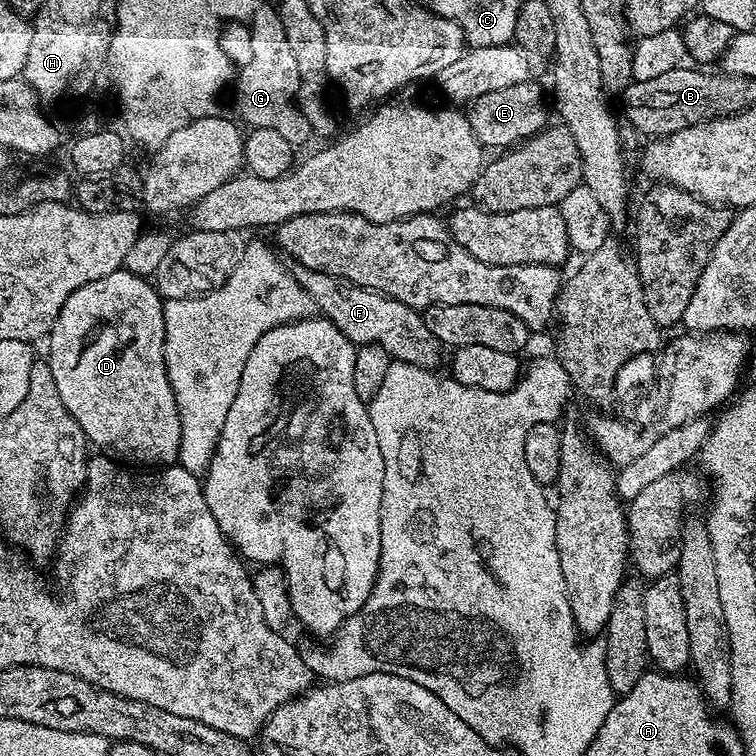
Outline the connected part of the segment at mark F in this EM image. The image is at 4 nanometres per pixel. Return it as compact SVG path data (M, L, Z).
M293 263L290 271L302 290L310 294L315 311L323 319L334 322L334 326L338 326L338 330L342 330L342 334L346 334L353 344L377 344L388 352L393 361L401 360L425 370L437 367L435 364L440 360L441 342L430 334L430 330L426 330L424 317L417 309L383 296L372 288L358 286L344 276L322 274L298 263Z

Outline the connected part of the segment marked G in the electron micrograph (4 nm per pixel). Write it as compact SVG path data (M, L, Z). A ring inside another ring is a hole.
M272 6L271 8L257 7L250 21L249 32L251 61L238 68L238 75L234 80L234 88L236 84L236 112L241 116L239 119L245 125L248 123L247 127L249 129L265 128L266 130L274 130L277 134L282 134L282 138L286 138L286 142L290 142L294 146L300 146L300 144L306 143L307 140L311 141L313 134L310 122L306 122L302 110L298 110L296 105L296 95L300 89L302 77L298 72L297 63L294 62L289 43L286 42L285 29L282 27L282 18L279 16L277 9Z

